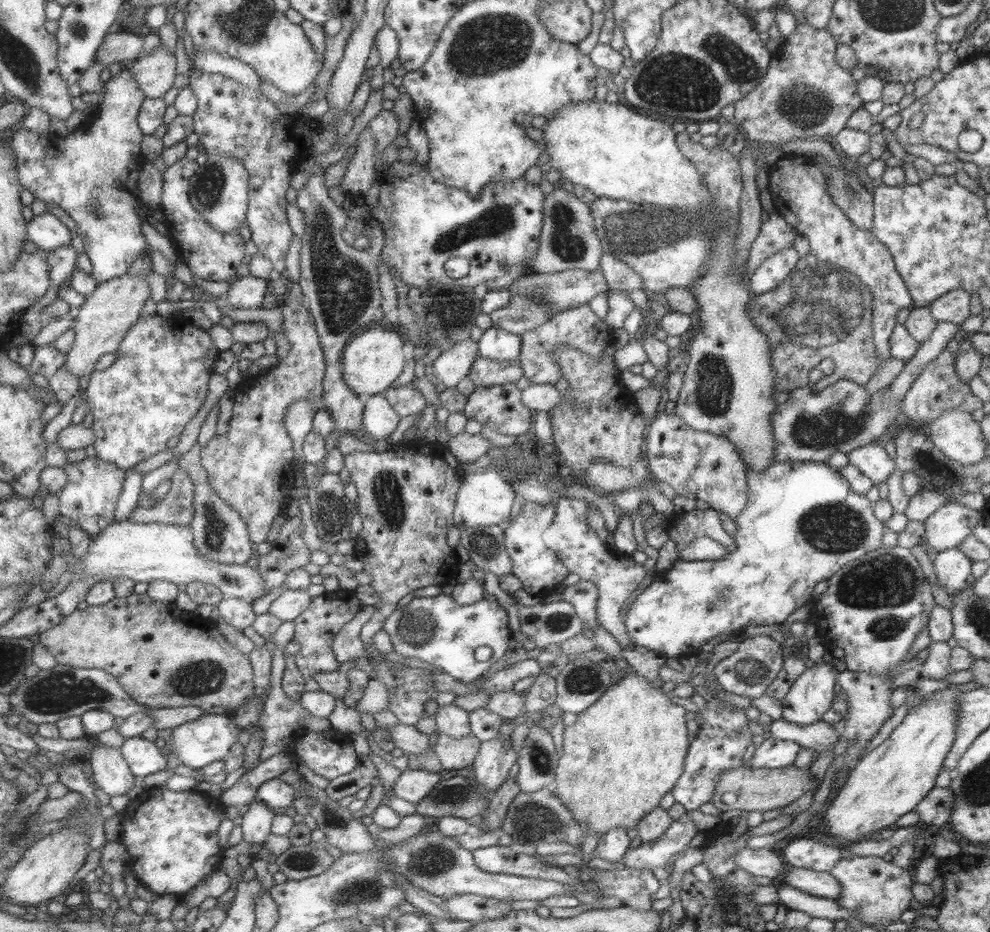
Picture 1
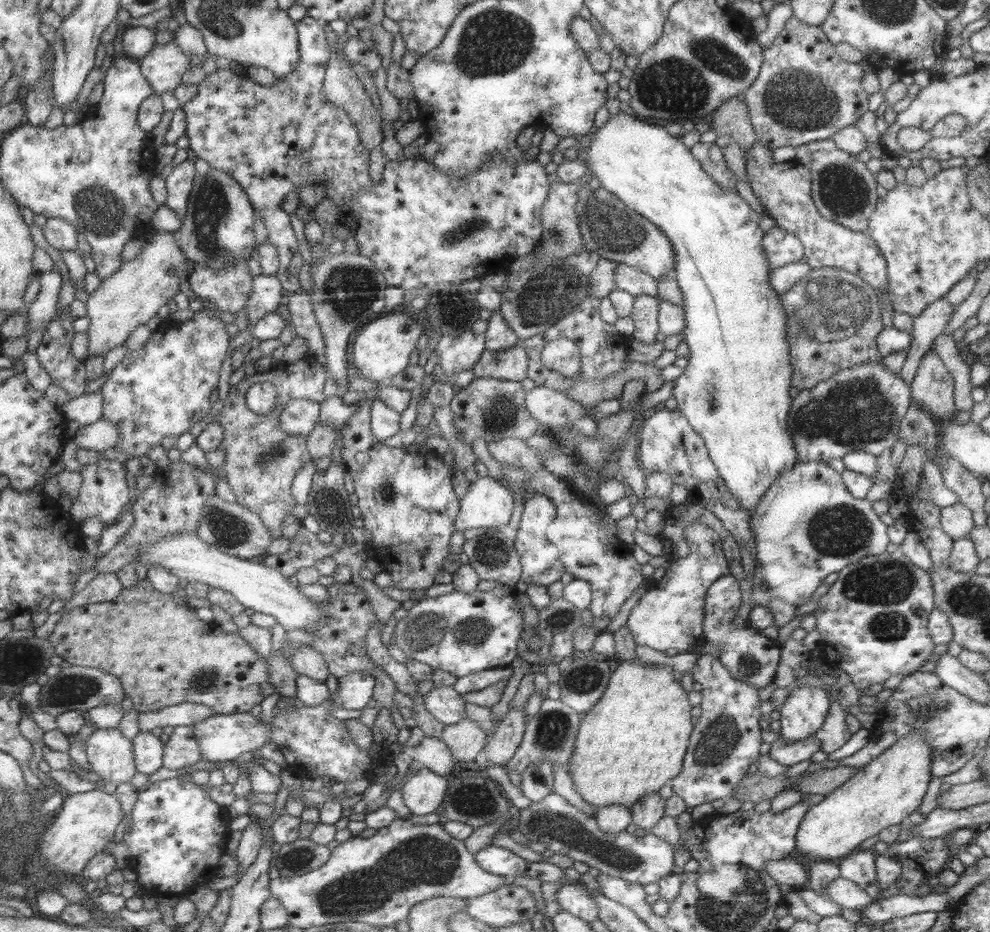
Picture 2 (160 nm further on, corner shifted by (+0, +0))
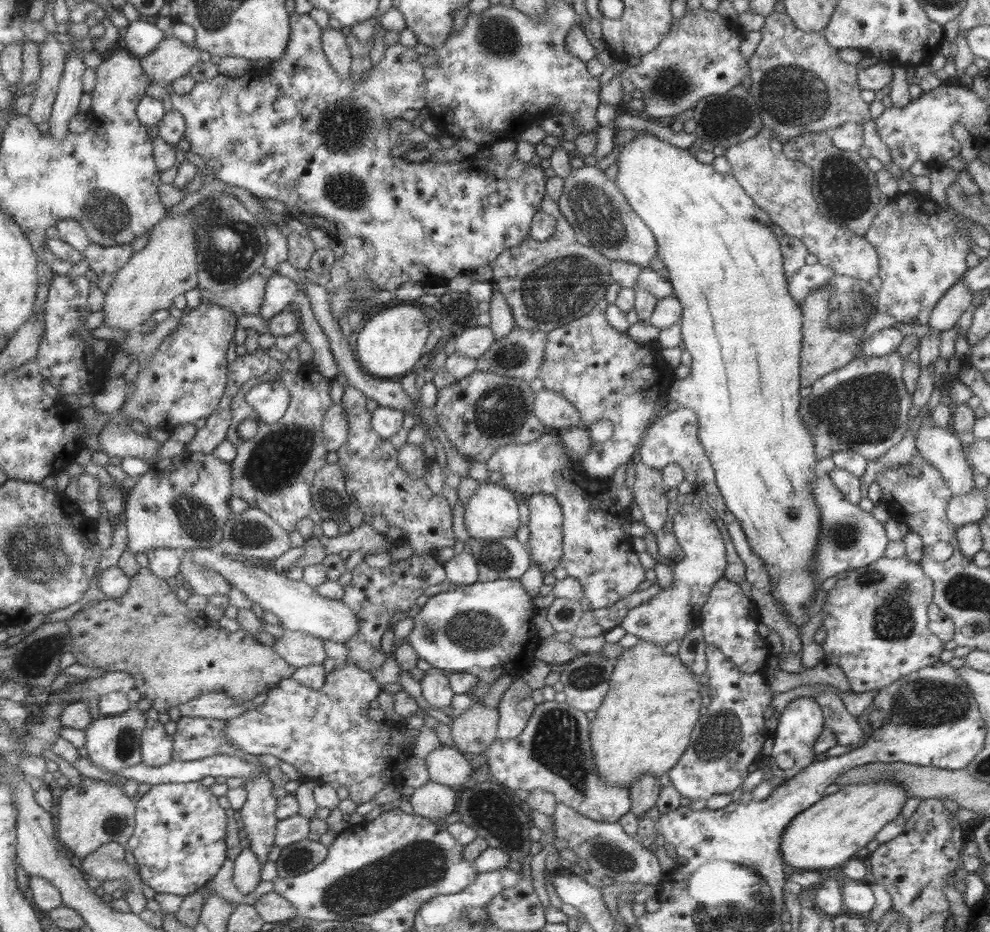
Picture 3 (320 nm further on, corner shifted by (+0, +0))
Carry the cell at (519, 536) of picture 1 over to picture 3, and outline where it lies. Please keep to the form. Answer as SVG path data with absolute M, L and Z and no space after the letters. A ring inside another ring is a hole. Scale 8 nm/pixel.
M535 494L524 499L528 507L528 544L532 554L529 556L537 564L539 572L544 576L552 572L562 558L562 510L553 496Z

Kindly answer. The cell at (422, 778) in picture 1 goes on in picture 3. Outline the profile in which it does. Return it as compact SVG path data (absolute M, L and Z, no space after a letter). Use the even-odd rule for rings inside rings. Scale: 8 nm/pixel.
M428 780L425 785L415 788L409 802L415 815L441 822L444 816L456 810L457 798L452 788Z

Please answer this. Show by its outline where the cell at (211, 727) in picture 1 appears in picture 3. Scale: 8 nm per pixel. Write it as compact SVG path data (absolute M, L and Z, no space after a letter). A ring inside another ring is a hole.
M340 662L332 673L326 676L325 686L315 690L303 686L295 677L283 679L277 687L269 692L268 699L259 707L249 712L226 720L224 733L228 739L243 752L254 755L275 755L295 767L304 778L316 780L320 783L337 781L348 789L348 798L357 805L370 801L381 788L387 784L401 784L401 770L405 768L409 756L395 756L407 754L407 747L411 752L414 742L419 736L419 729L407 728L405 724L401 730L395 730L399 740L391 740L391 727L385 720L371 722L365 712L371 700L377 698L380 686L373 682L369 671L360 669L353 663Z

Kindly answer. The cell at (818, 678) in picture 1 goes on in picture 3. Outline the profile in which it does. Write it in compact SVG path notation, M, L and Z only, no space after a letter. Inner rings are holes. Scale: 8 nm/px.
M797 698L796 700L791 700L783 711L779 714L779 719L776 728L771 733L773 736L773 745L771 750L766 753L769 758L771 758L768 765L769 772L772 776L777 776L777 778L790 779L795 776L798 772L804 770L806 766L811 764L811 761L815 758L815 753L813 752L813 747L817 737L823 730L824 722L821 710L813 698ZM785 752L794 759L793 766L789 769L781 769L775 765L772 758L776 754L781 754Z

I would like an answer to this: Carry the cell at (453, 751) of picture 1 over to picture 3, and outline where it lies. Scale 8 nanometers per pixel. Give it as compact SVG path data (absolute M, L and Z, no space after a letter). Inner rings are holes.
M476 701L471 708L452 719L450 736L455 748L463 754L479 754L498 738L498 712Z

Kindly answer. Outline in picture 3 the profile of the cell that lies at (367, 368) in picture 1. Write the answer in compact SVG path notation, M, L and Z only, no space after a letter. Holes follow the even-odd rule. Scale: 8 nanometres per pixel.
M399 303L372 316L364 323L356 338L356 352L362 369L382 379L411 372L431 330L427 327L428 322L423 310L409 303Z

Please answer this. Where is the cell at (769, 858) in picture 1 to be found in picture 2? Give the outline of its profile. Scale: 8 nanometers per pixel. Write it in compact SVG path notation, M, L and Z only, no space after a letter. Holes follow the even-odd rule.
M794 856L768 860L764 869L777 884L787 884L792 888L802 888L808 877L806 866Z

